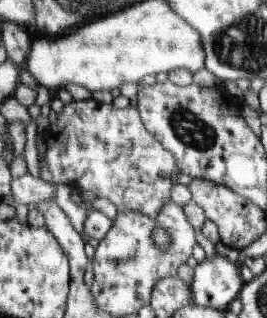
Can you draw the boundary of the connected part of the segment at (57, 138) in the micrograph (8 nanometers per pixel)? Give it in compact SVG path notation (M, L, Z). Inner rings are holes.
M93 98L80 101L74 100L68 105L65 105L65 110L59 114L59 122L57 122L57 126L53 124L52 128L46 129L46 132L43 134L43 138L45 139L47 152L45 152L44 155L40 155L39 160L39 177L42 180L55 184L74 184L82 192L91 191L97 195L97 198L99 199L109 199L109 201L117 207L118 211L133 210L134 212L144 213L146 216L151 218L157 217L157 214L160 212L160 208L164 207L164 205L171 200L172 188L174 187L174 184L176 184L175 176L180 172L179 166L177 166L175 157L172 156L172 153L168 152L168 149L166 149L164 145L162 145L160 141L158 141L156 137L154 137L152 133L144 127L144 121L140 116L139 108L131 105L131 103L123 109L118 109L115 108L113 104L97 102L97 100Z

